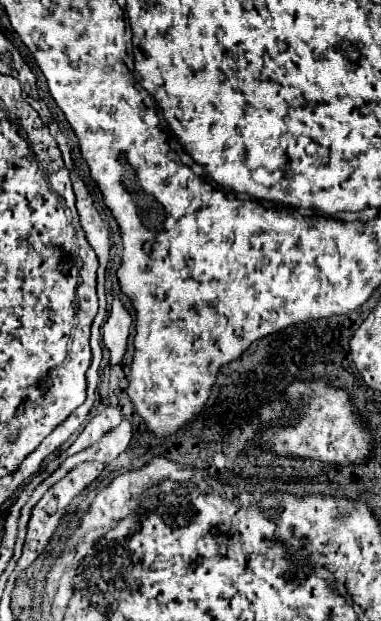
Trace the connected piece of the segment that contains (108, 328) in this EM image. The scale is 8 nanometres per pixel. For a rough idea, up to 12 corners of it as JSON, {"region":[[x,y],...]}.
{"region":[[115,296],[103,326],[109,366],[123,360],[131,316]]}

